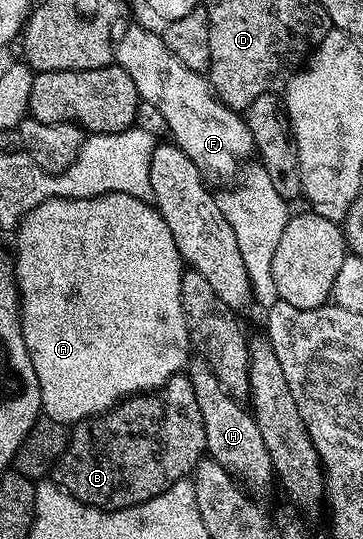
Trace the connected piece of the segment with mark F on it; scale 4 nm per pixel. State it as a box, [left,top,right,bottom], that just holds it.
[114,27,255,179]

